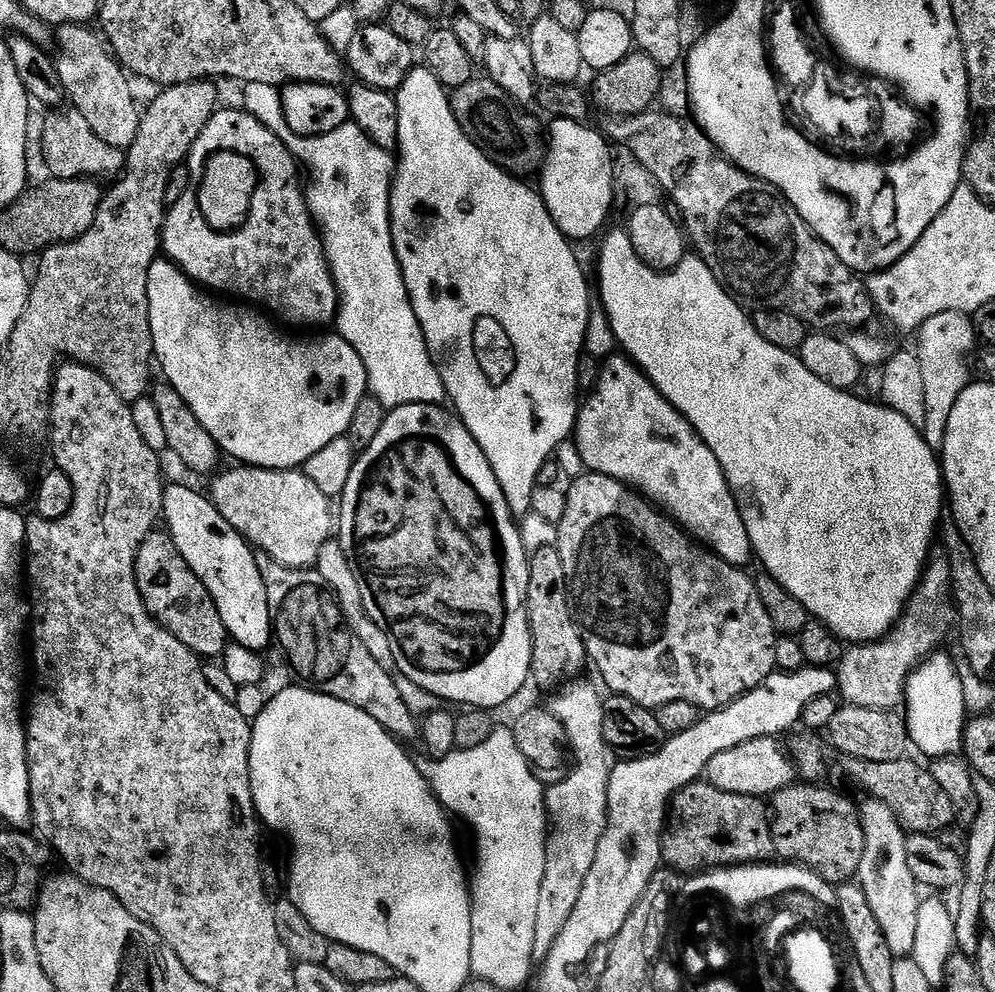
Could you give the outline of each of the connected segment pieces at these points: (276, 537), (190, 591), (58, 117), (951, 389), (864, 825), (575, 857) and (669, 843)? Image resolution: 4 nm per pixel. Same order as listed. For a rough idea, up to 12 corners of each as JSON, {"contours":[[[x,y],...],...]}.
{"contours":[[[232,466],[212,504],[263,555],[311,569],[333,501],[303,472]],[[167,531],[136,555],[146,610],[201,658],[230,637]],[[52,110],[40,152],[53,180],[123,173],[126,152],[74,110]],[[942,312],[918,329],[924,441],[944,447],[950,410],[970,383],[971,315]],[[881,800],[858,811],[858,882],[893,956],[908,958],[921,897],[906,833]],[[580,679],[546,704],[576,765],[544,794],[532,959],[574,914],[608,821],[604,702]],[[701,778],[672,797],[665,865],[773,859],[770,808]]]}

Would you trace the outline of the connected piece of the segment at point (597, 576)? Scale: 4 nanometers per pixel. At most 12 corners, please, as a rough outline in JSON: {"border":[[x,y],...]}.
{"border":[[621,480],[555,547],[609,693],[724,708],[772,675],[755,579]]}

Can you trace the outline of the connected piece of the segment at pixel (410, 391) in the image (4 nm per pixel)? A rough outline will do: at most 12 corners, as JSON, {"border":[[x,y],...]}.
{"border":[[280,88],[243,111],[312,181],[338,335],[387,410],[444,383],[392,241],[397,161],[351,122],[300,136]]}

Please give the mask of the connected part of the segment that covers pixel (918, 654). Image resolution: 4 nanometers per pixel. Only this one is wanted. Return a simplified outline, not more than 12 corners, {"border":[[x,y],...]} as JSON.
{"border":[[930,572],[885,636],[845,647],[845,705],[895,709],[912,669],[947,638],[954,608]]}

